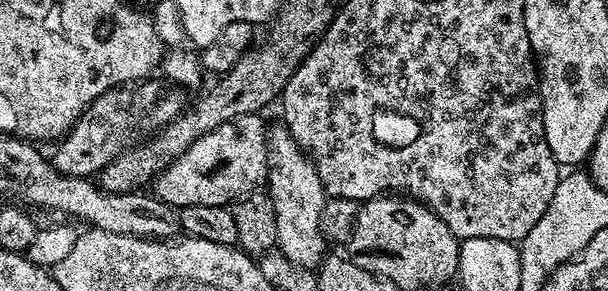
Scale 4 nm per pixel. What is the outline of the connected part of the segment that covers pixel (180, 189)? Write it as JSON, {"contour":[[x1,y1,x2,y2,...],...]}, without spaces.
{"contour":[[260,115,240,116,203,134,155,181,157,199,174,210,187,206,225,206,260,189,269,174,267,124]]}

